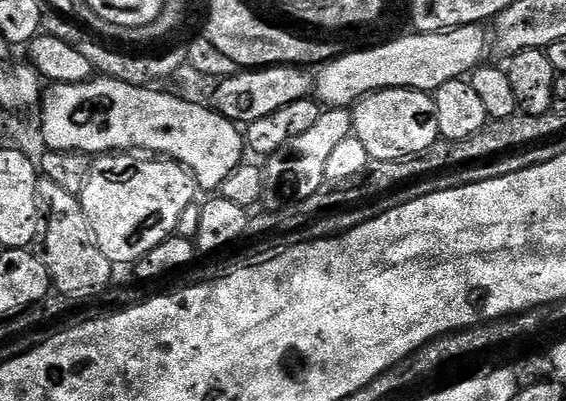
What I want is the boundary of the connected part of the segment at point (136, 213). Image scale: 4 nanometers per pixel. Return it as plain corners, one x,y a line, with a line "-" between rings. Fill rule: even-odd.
117,152
97,157
79,194
98,248
114,264
139,262
150,248
176,234
182,212
197,201
195,178
179,162

